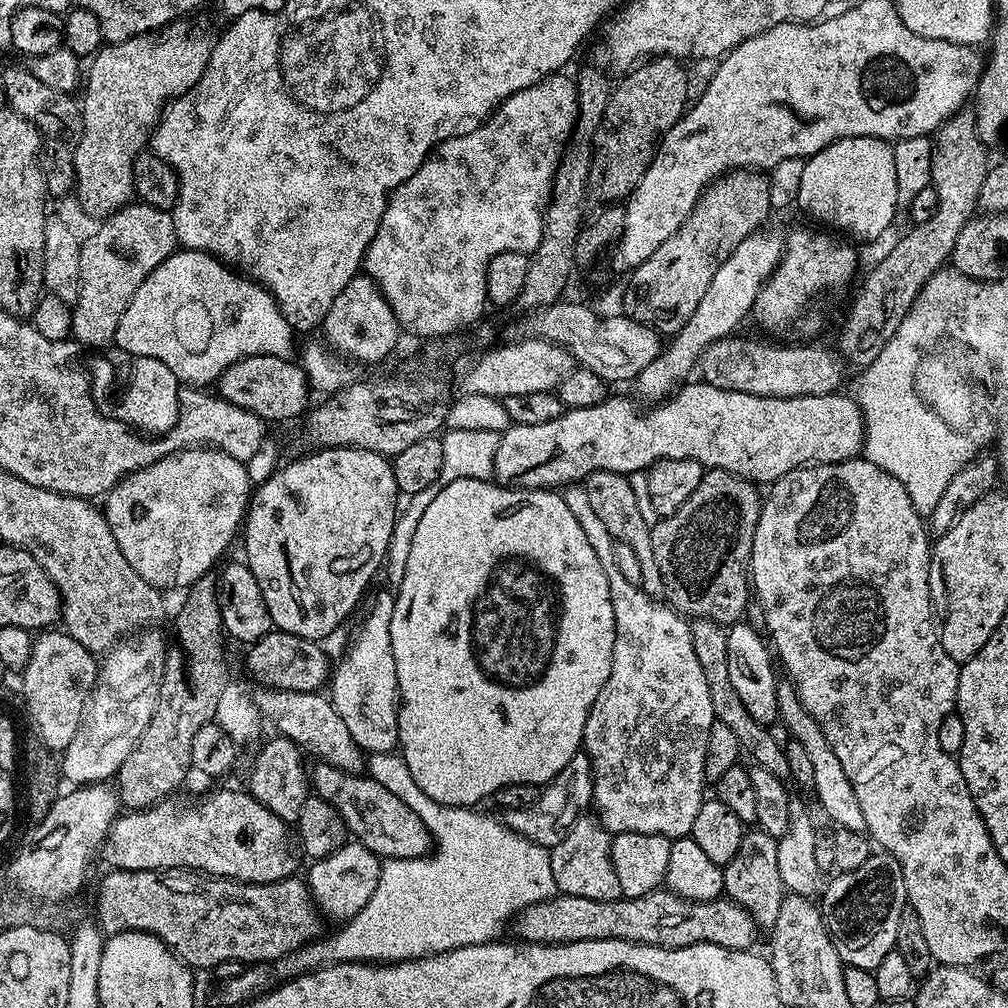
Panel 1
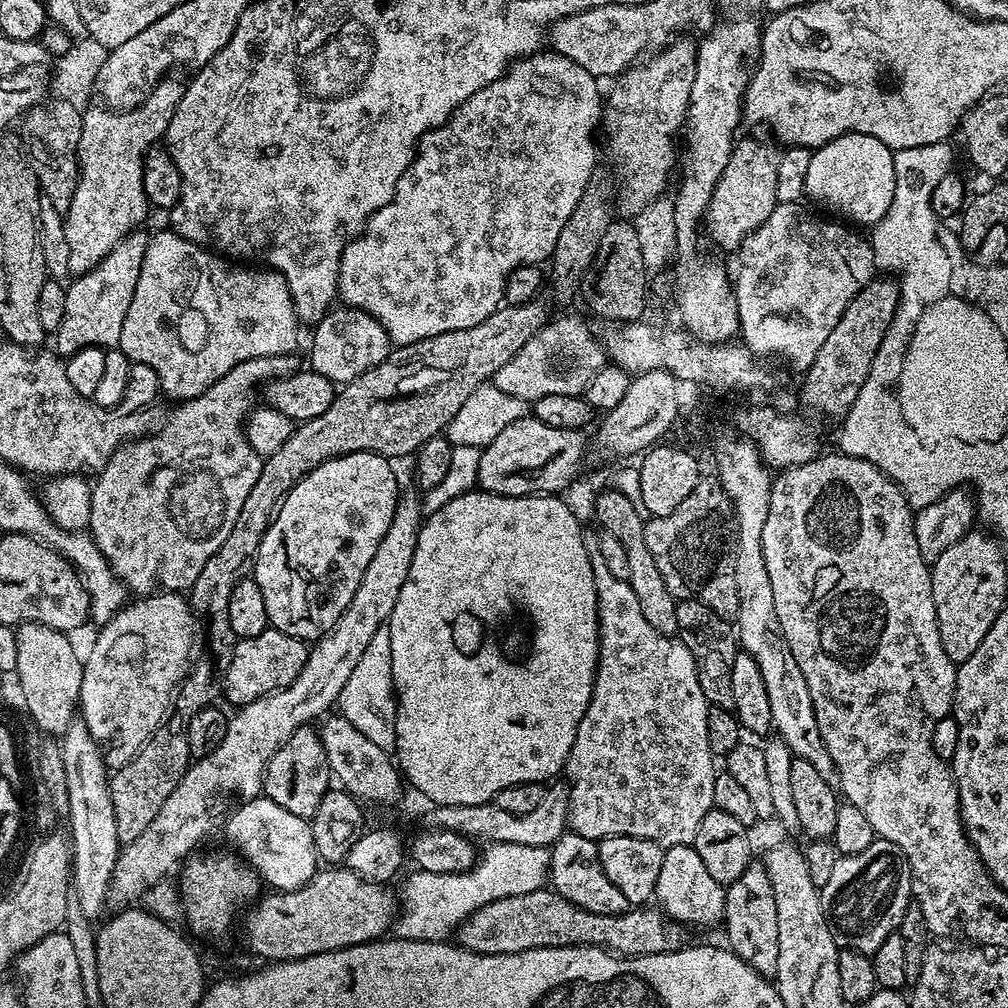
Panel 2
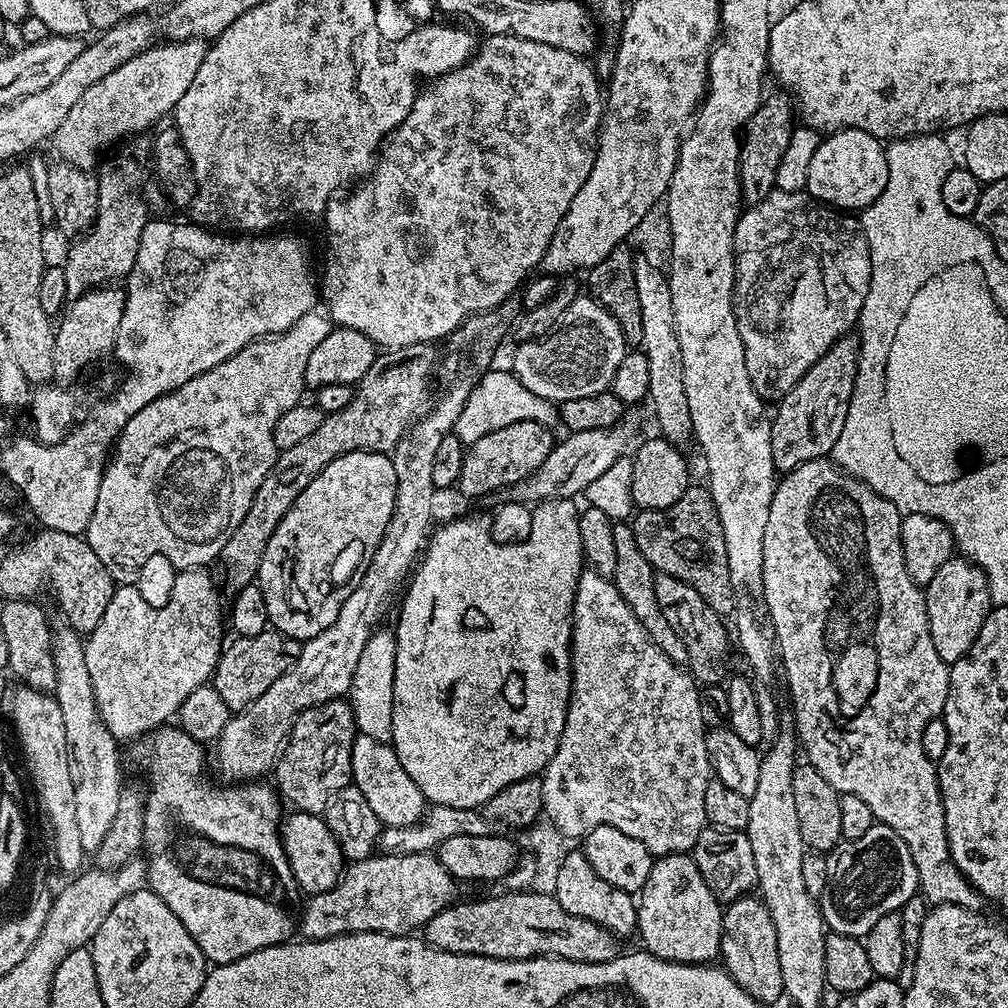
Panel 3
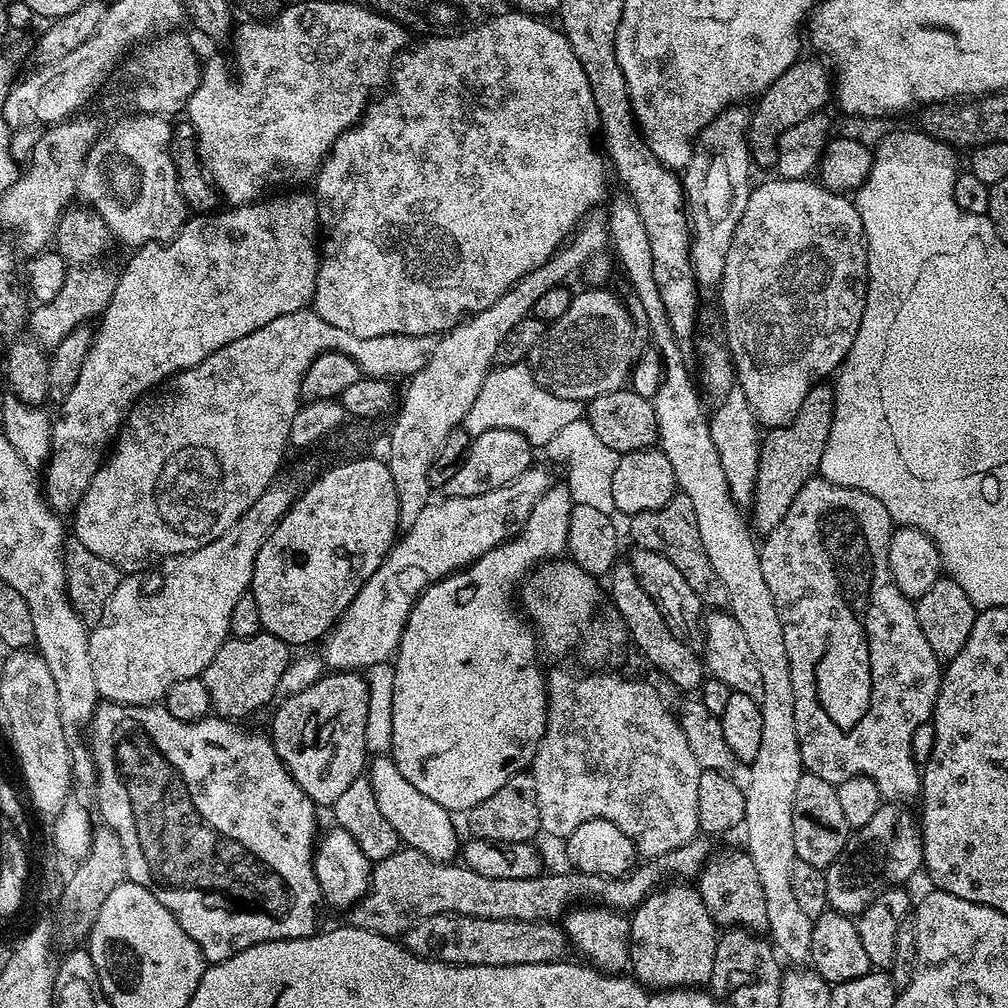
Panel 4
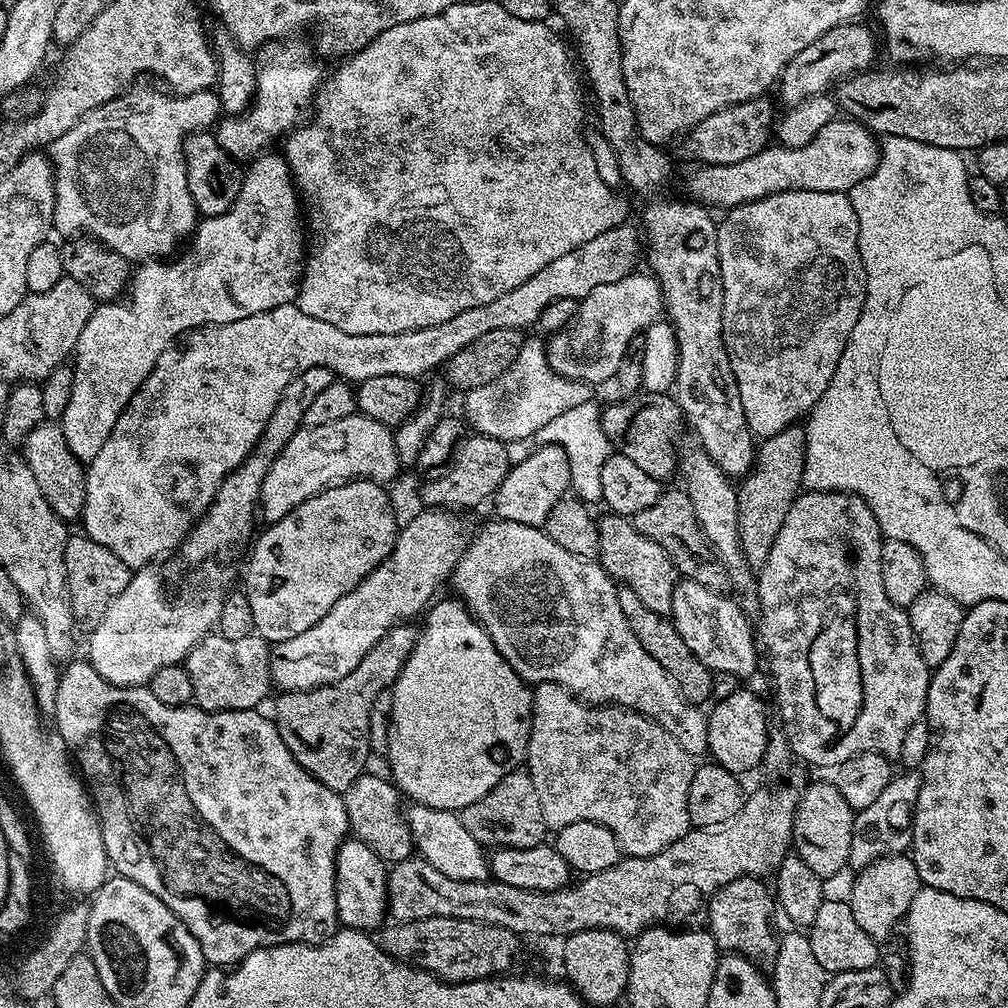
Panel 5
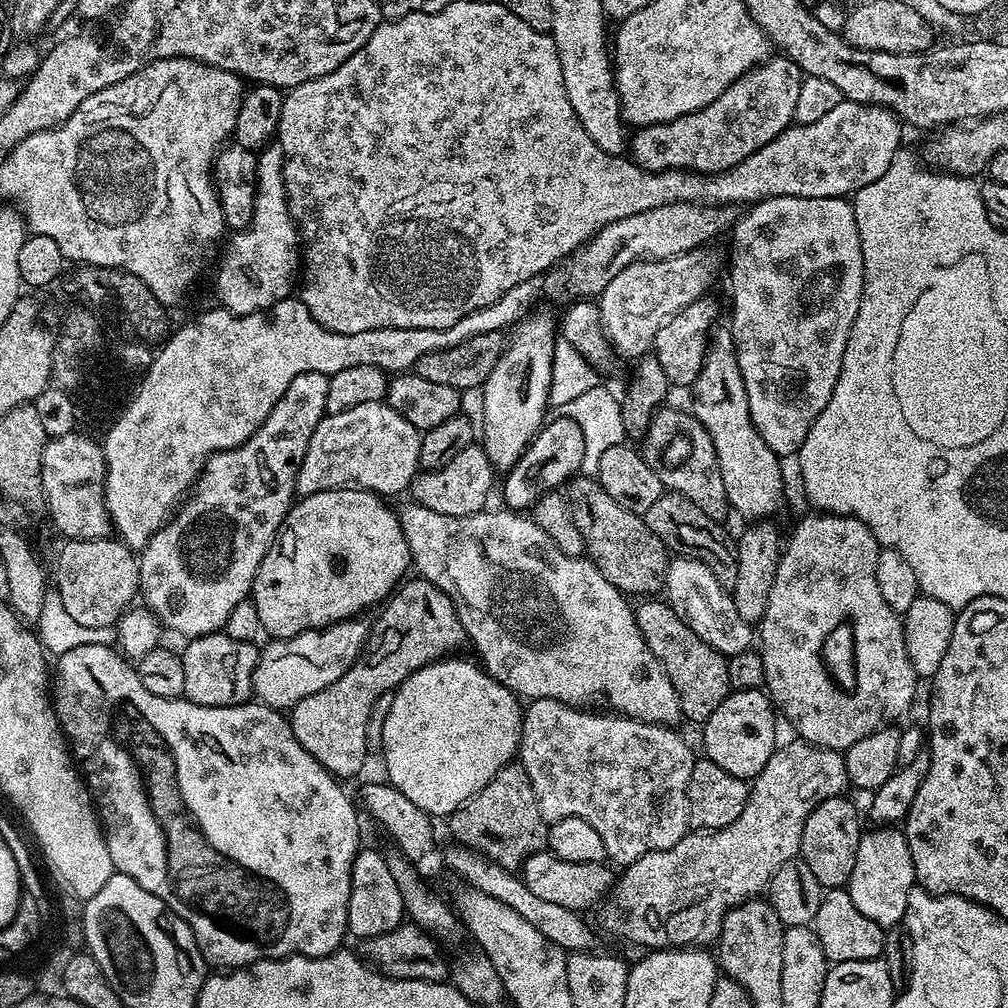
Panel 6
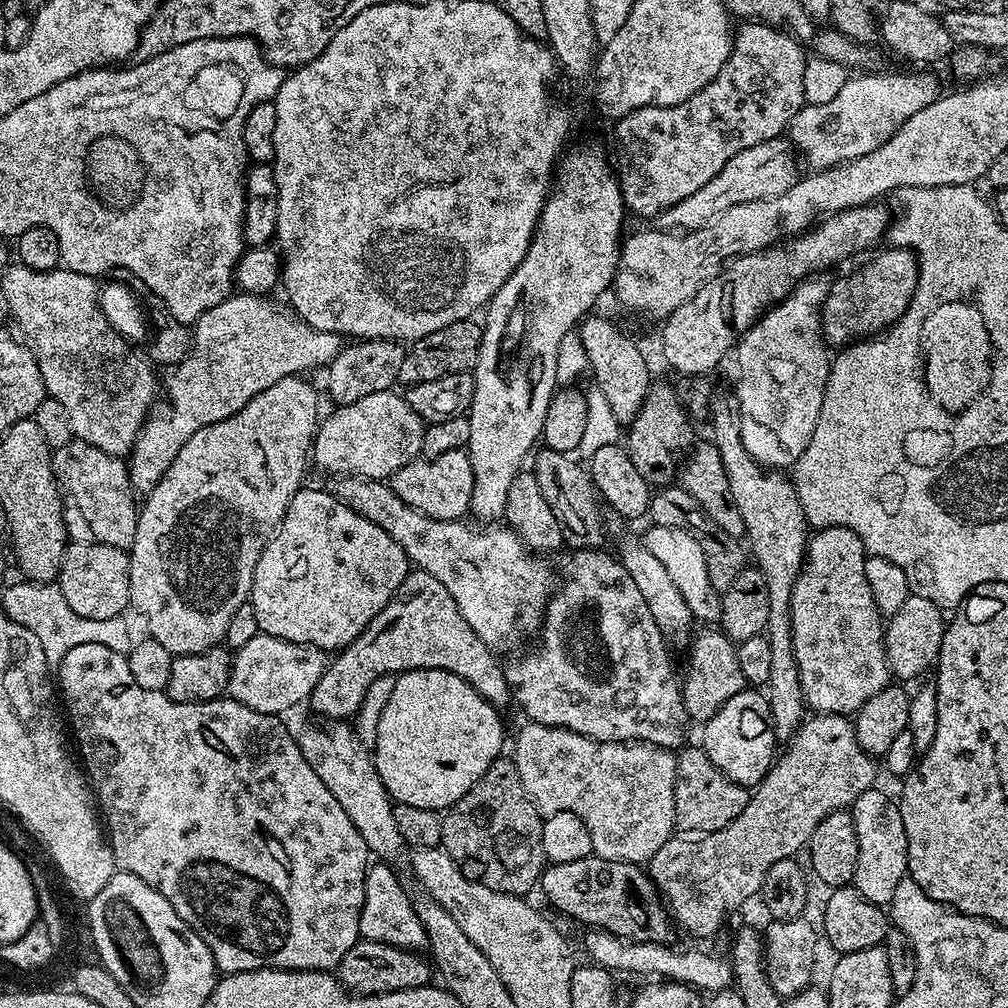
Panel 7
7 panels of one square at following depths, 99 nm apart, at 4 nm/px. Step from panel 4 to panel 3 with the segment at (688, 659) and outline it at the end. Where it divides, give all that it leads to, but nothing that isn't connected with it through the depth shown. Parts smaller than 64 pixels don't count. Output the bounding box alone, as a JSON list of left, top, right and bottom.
[610,522,688,665]

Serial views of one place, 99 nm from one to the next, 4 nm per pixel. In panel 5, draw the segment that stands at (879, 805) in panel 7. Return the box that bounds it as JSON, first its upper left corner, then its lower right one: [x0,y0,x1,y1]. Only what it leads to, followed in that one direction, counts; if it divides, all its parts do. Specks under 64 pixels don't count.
[850,854,922,942]

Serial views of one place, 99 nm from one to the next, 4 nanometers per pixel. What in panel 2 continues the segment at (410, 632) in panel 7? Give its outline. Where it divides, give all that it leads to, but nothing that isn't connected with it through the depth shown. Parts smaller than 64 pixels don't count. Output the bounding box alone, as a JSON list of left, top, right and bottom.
[263,727,330,821]

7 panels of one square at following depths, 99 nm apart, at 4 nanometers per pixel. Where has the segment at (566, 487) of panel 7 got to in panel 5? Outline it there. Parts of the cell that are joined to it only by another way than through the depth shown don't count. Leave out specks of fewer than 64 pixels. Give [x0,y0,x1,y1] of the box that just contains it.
[598,514,678,616]

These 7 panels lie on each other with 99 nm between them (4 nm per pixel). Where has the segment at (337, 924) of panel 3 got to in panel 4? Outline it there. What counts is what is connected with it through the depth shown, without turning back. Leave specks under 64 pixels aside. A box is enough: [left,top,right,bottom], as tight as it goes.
[347,838,710,938]

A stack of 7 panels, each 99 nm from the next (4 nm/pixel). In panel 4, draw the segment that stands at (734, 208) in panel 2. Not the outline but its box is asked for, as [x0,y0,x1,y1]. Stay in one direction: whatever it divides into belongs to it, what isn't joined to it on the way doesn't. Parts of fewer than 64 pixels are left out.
[746,58,834,169]

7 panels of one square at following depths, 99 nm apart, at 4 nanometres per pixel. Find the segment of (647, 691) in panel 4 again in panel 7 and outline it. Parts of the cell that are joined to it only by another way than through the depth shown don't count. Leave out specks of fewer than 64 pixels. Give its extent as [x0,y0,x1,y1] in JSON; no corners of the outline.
[516,722,676,865]

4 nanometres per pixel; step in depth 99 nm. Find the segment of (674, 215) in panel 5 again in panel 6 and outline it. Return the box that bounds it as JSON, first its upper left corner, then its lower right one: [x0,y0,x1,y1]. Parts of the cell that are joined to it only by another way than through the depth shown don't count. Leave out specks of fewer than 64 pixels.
[690,326,784,522]

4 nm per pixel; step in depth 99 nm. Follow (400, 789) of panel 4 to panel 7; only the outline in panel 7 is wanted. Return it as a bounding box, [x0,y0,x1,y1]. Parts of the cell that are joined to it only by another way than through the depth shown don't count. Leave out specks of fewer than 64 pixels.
[584,929,733,994]

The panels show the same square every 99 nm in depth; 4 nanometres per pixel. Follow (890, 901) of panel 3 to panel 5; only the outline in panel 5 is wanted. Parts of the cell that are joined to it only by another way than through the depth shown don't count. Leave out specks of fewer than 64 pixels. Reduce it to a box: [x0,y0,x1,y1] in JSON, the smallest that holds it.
[849,770,922,870]

